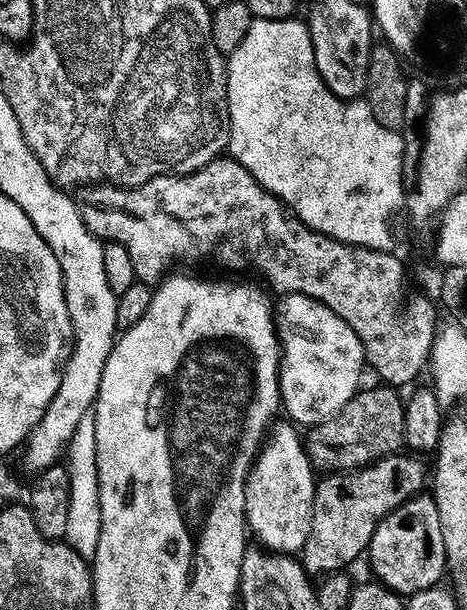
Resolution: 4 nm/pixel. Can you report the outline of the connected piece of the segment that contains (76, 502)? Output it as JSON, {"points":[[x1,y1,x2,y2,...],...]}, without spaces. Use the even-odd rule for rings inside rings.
{"points":[[94,415,83,418,76,431,75,438,69,444,65,466,70,476,71,494,69,521,64,543,90,562,98,553,99,537,102,533,102,507,99,504,97,430,98,424]]}

